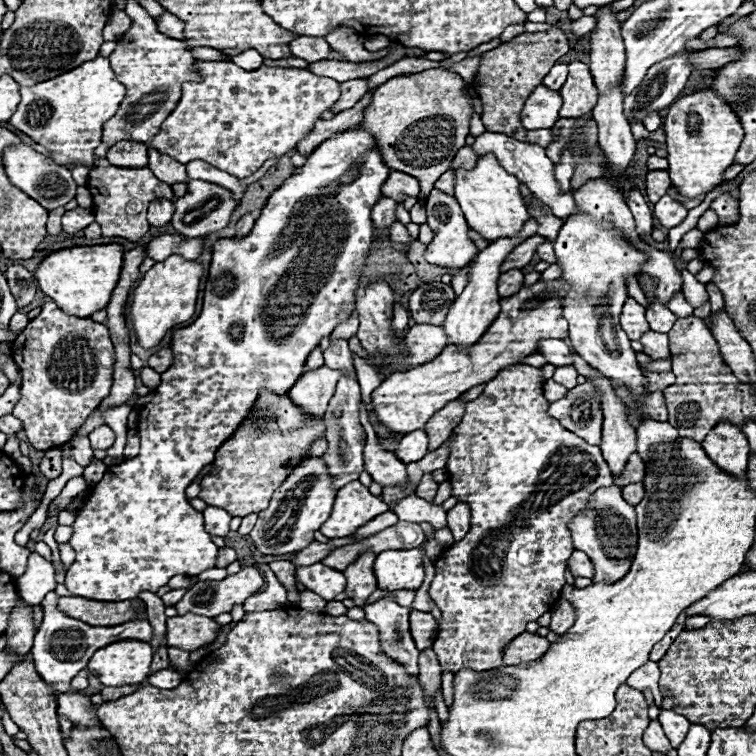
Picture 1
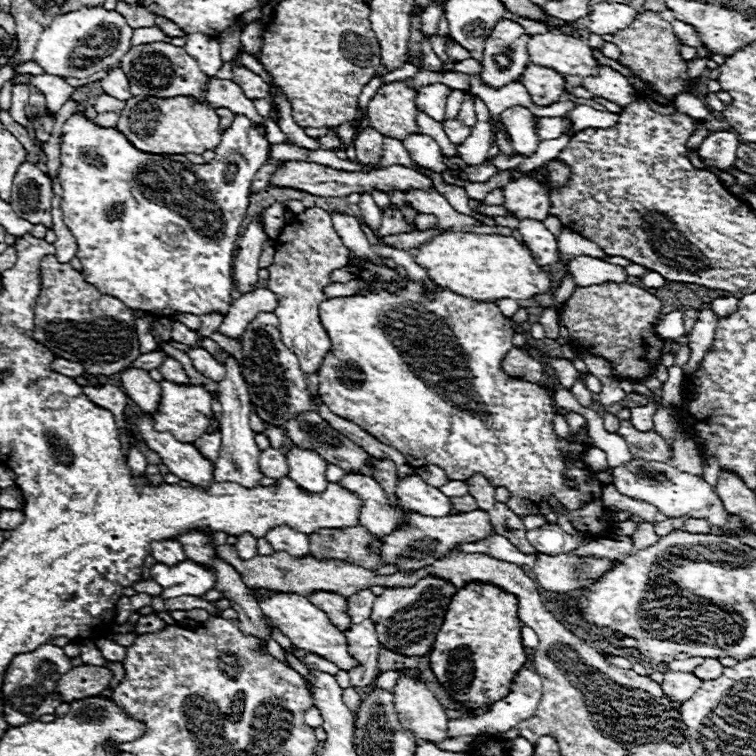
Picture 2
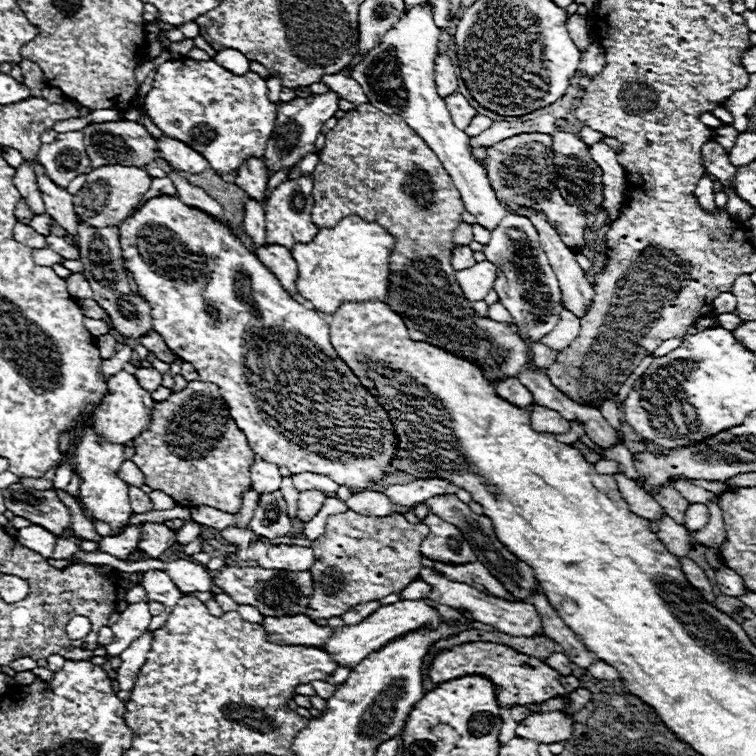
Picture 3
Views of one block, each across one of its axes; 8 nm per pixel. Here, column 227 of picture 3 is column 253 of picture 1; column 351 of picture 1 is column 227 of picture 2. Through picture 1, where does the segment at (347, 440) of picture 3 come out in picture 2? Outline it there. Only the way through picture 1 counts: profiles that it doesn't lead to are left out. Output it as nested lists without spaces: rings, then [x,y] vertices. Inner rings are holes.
[[[74,114],[66,120],[64,124],[64,134],[60,142],[60,172],[58,180],[62,186],[62,214],[64,214],[64,224],[76,238],[78,250],[76,258],[82,262],[82,276],[86,278],[88,284],[96,286],[102,294],[114,296],[122,300],[128,308],[132,310],[146,310],[154,314],[156,318],[172,318],[178,312],[184,314],[212,314],[212,312],[222,312],[222,316],[228,314],[232,306],[232,292],[234,292],[234,282],[232,282],[232,258],[236,250],[236,238],[238,230],[242,226],[246,208],[248,208],[248,196],[250,196],[250,184],[254,174],[260,170],[262,164],[268,162],[268,140],[262,128],[256,128],[246,116],[236,116],[232,126],[222,134],[222,142],[218,144],[218,158],[206,164],[192,164],[186,156],[180,154],[166,154],[166,156],[154,156],[136,150],[116,128],[100,128],[98,124],[86,120],[82,114]]]

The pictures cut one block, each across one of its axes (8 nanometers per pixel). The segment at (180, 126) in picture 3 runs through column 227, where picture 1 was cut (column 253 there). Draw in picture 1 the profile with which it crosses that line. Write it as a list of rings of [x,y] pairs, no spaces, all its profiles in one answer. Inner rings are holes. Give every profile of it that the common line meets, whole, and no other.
[[[198,60],[196,66],[200,82],[182,84],[182,98],[178,106],[164,120],[160,132],[150,142],[150,146],[176,158],[182,164],[188,164],[192,160],[204,160],[236,178],[248,178],[268,158],[278,158],[294,150],[296,144],[310,134],[322,112],[330,110],[340,98],[340,82],[316,76],[310,70],[282,66],[260,66],[256,70],[244,70],[234,62],[212,60]]]

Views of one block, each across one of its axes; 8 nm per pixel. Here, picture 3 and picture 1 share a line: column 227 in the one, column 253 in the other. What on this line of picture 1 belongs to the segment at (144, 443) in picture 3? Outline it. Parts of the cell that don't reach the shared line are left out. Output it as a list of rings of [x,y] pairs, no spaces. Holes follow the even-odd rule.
[[[260,390],[250,414],[218,448],[212,470],[200,482],[200,498],[208,506],[224,508],[232,516],[262,512],[270,504],[270,496],[276,492],[278,484],[282,484],[302,460],[310,458],[310,446],[318,438],[324,438],[324,434],[324,418],[312,420],[292,404],[288,394],[278,396],[270,390]]]

